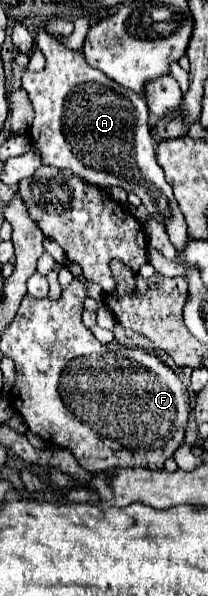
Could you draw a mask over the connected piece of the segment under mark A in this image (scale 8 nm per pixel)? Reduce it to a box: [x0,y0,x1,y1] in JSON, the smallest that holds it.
[21,30,189,250]

